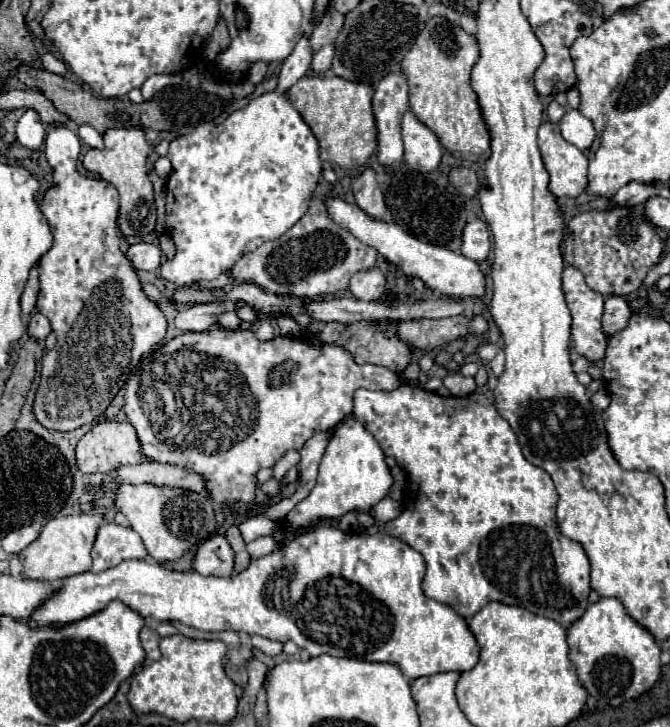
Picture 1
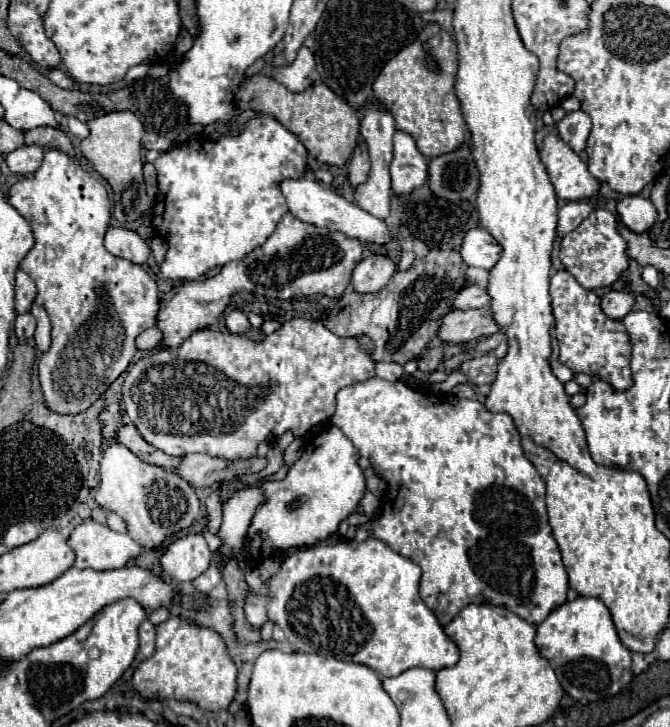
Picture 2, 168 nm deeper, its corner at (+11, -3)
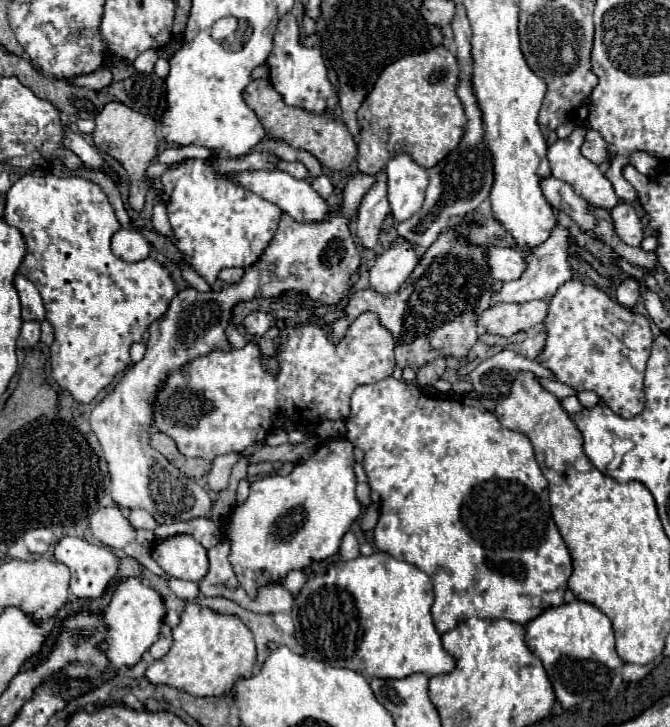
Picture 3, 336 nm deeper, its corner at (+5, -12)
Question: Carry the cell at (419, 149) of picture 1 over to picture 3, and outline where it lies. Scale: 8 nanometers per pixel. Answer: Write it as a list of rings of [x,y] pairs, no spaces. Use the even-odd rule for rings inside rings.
[[[396,154],[386,166],[386,174],[388,202],[392,208],[392,218],[398,224],[422,208],[428,174],[412,160],[410,154]]]

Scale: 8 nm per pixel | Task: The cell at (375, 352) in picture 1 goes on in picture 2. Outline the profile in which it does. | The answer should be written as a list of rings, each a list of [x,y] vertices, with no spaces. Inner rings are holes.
[[[434,247],[426,257],[416,257],[408,271],[396,271],[380,293],[346,291],[324,319],[324,327],[340,337],[368,335],[374,343],[374,361],[404,365],[406,361],[416,359],[436,337],[440,319],[452,309],[452,301],[466,287],[466,269],[468,265],[458,251]]]

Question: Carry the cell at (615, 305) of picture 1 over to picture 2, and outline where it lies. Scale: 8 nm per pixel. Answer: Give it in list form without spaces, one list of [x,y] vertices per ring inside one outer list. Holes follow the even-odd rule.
[[[608,291],[606,295],[602,295],[602,311],[610,317],[610,319],[624,319],[630,309],[634,305],[634,295],[628,291]]]

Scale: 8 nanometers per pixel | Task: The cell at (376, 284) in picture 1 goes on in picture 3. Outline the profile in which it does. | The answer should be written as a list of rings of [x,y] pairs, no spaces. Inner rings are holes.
[[[396,238],[394,244],[376,258],[376,264],[370,270],[370,288],[384,296],[394,294],[412,274],[416,264],[418,258],[412,244]]]

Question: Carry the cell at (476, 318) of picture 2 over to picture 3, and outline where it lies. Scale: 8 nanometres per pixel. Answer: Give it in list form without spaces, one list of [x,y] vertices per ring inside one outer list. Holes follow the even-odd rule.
[[[534,300],[526,304],[494,304],[476,318],[476,324],[488,334],[510,338],[544,322],[546,310],[548,302],[544,300]]]

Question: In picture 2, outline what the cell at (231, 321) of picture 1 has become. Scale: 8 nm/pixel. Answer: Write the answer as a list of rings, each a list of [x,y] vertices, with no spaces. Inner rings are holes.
[[[232,309],[232,311],[224,317],[224,323],[226,323],[226,327],[230,329],[230,333],[248,333],[248,331],[252,329],[246,313],[240,311],[240,309]]]

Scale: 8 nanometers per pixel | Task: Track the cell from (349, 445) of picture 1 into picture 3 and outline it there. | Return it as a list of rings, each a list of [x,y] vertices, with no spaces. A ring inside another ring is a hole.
[[[338,438],[338,440],[328,440],[324,442],[306,462],[302,464],[296,464],[294,470],[288,474],[288,476],[266,476],[262,480],[256,480],[250,484],[250,496],[248,500],[240,506],[240,508],[234,508],[228,524],[226,524],[226,532],[224,536],[230,538],[232,542],[232,554],[230,554],[230,562],[234,566],[234,572],[236,572],[236,578],[240,582],[240,586],[250,594],[254,596],[258,592],[258,588],[262,586],[268,586],[268,584],[276,584],[276,582],[282,582],[282,578],[290,572],[290,570],[302,570],[306,566],[310,566],[312,562],[320,562],[320,560],[326,560],[330,556],[334,556],[338,550],[340,550],[340,542],[342,542],[342,536],[350,530],[350,524],[358,518],[360,514],[360,502],[356,500],[356,476],[354,476],[354,446],[352,442],[348,442],[346,438]]]

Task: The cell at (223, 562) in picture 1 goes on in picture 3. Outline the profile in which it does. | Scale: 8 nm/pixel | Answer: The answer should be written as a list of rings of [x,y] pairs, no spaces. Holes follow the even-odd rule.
[[[178,534],[160,540],[154,546],[152,558],[172,578],[200,582],[208,572],[206,548],[190,534]]]

